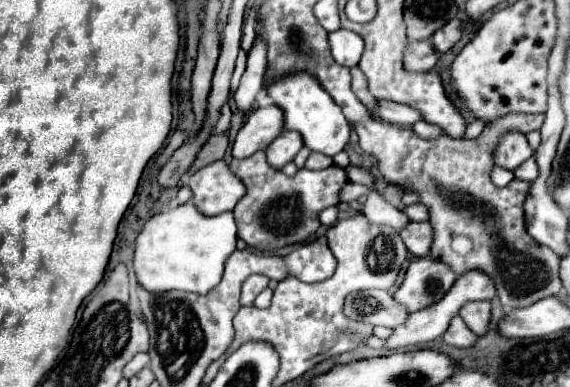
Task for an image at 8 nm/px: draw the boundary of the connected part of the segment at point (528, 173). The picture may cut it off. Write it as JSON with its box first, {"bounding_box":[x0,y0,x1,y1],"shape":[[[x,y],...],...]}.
{"bounding_box":[514,158,538,182],"shape":[[[534,158],[526,160],[524,164],[520,164],[520,166],[514,170],[514,176],[516,176],[518,180],[526,180],[526,182],[534,180],[534,176],[538,176],[538,166],[534,164]]]}

